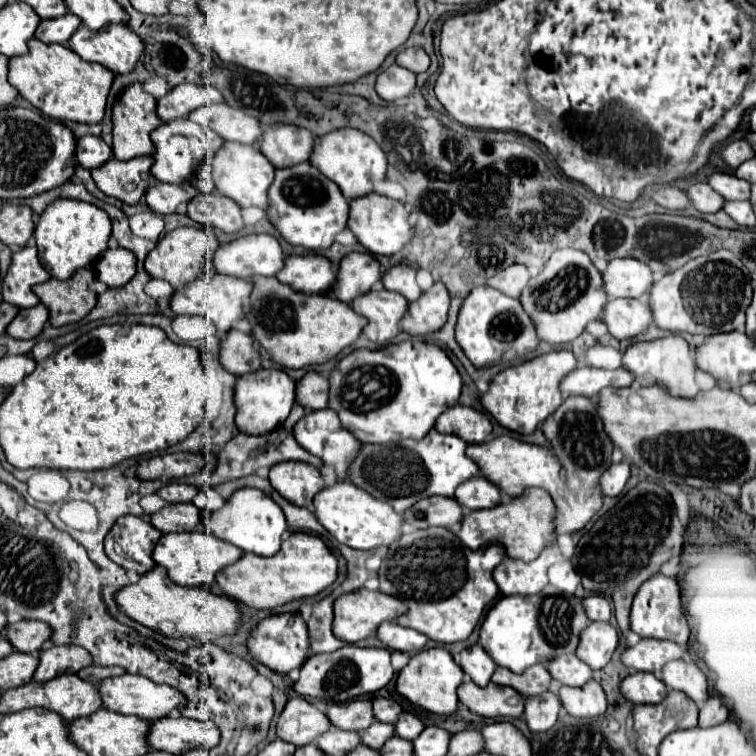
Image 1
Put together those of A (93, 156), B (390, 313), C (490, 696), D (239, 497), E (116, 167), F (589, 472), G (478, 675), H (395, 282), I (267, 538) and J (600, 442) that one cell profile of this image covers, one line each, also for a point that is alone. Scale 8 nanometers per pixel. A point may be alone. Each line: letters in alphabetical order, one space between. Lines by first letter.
A
B
C
D I
E
F J
G
H

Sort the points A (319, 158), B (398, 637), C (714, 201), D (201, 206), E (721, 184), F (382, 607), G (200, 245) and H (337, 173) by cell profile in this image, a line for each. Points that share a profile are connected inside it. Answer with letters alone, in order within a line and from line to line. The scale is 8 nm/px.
A H
B
C
D
E
F
G

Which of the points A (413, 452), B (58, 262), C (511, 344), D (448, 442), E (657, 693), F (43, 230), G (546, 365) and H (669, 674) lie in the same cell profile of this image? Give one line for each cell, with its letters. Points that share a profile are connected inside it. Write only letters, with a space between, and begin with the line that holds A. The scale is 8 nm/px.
A D
B F
C
E
G
H

